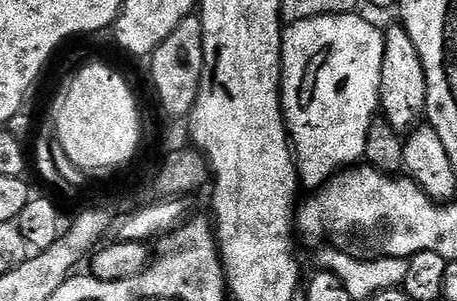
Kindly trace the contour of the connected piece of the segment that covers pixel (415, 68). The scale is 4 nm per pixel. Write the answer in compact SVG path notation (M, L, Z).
M393 22L390 28L384 29L385 50L383 52L383 74L379 74L380 115L398 134L408 134L422 123L427 102L427 74L423 70L423 62L419 58L419 50L415 50L415 42L411 42L411 34Z

